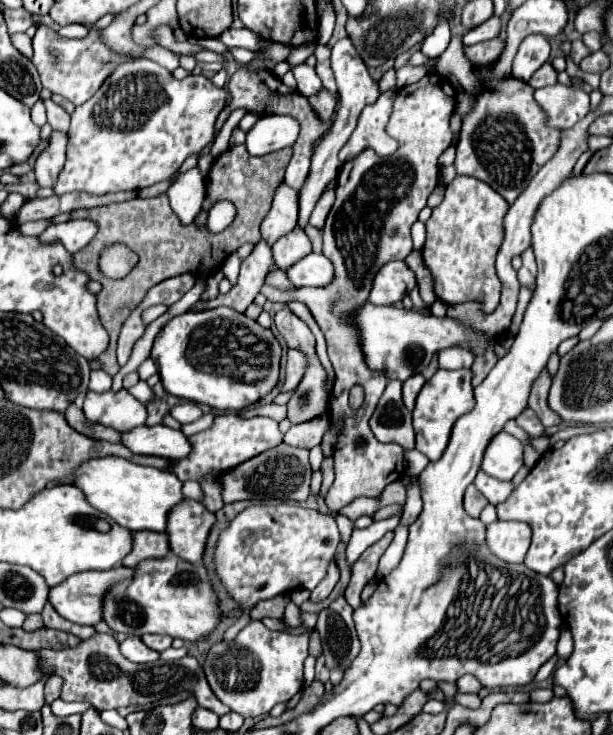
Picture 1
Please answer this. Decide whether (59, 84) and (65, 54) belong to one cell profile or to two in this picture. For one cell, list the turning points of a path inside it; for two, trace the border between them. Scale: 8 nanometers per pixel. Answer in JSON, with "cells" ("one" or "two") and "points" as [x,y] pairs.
{"cells":"one","points":[[56,75]]}

